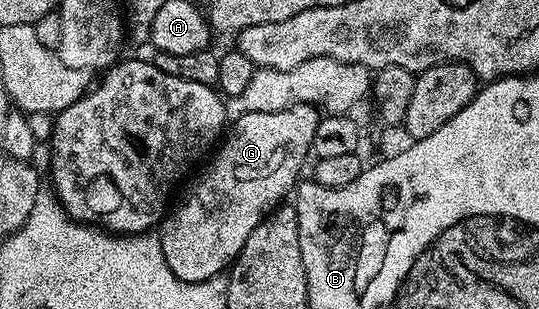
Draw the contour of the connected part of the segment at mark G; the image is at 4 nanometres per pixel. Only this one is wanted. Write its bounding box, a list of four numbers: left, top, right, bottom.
[158,103,321,283]

